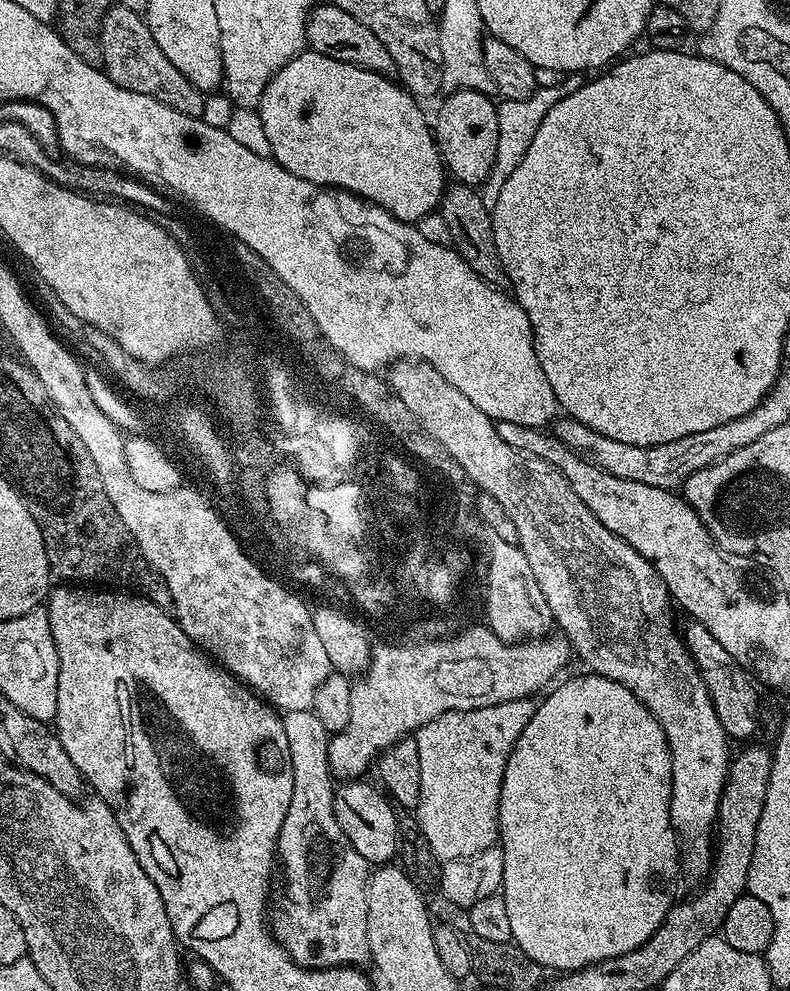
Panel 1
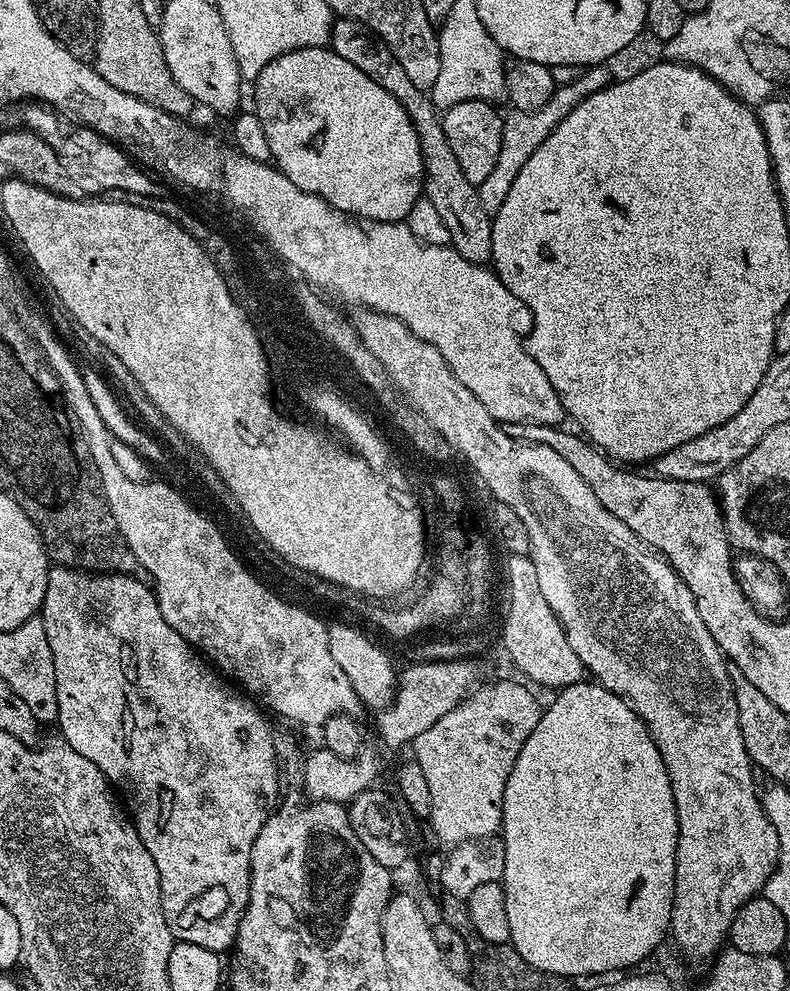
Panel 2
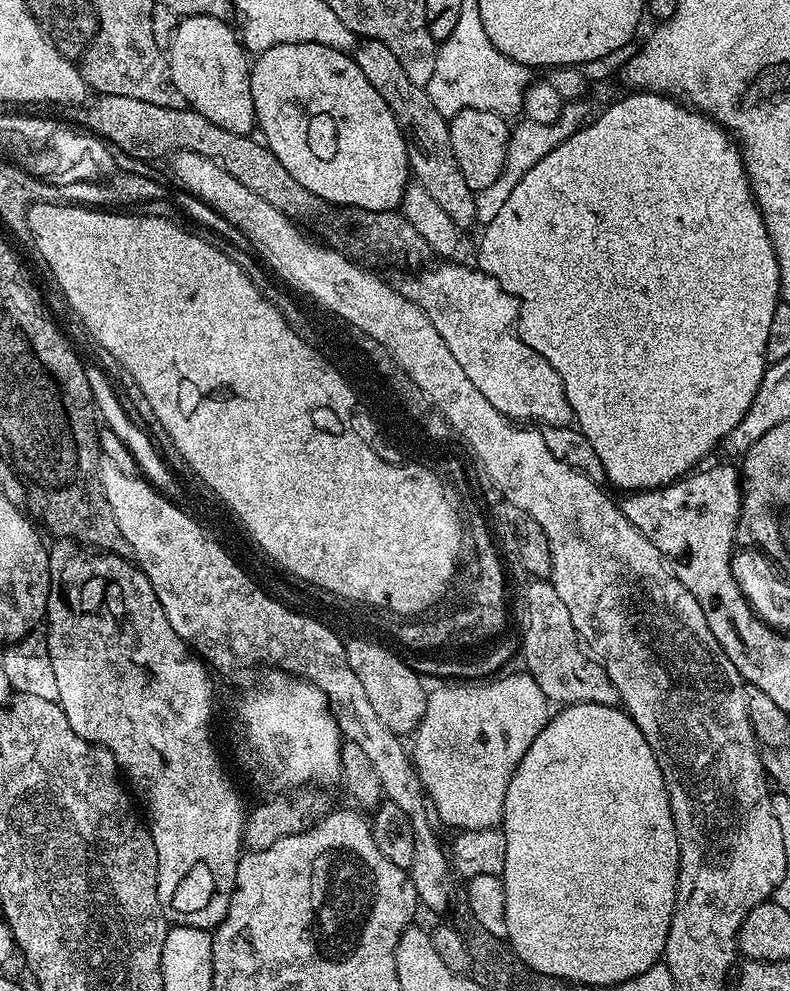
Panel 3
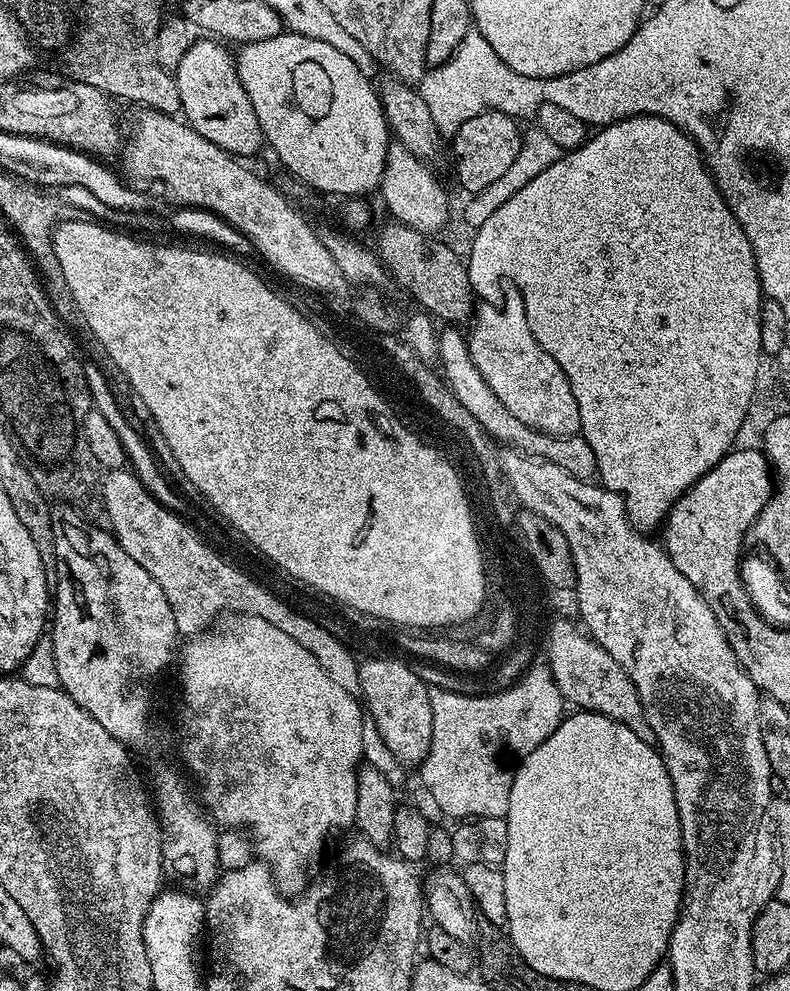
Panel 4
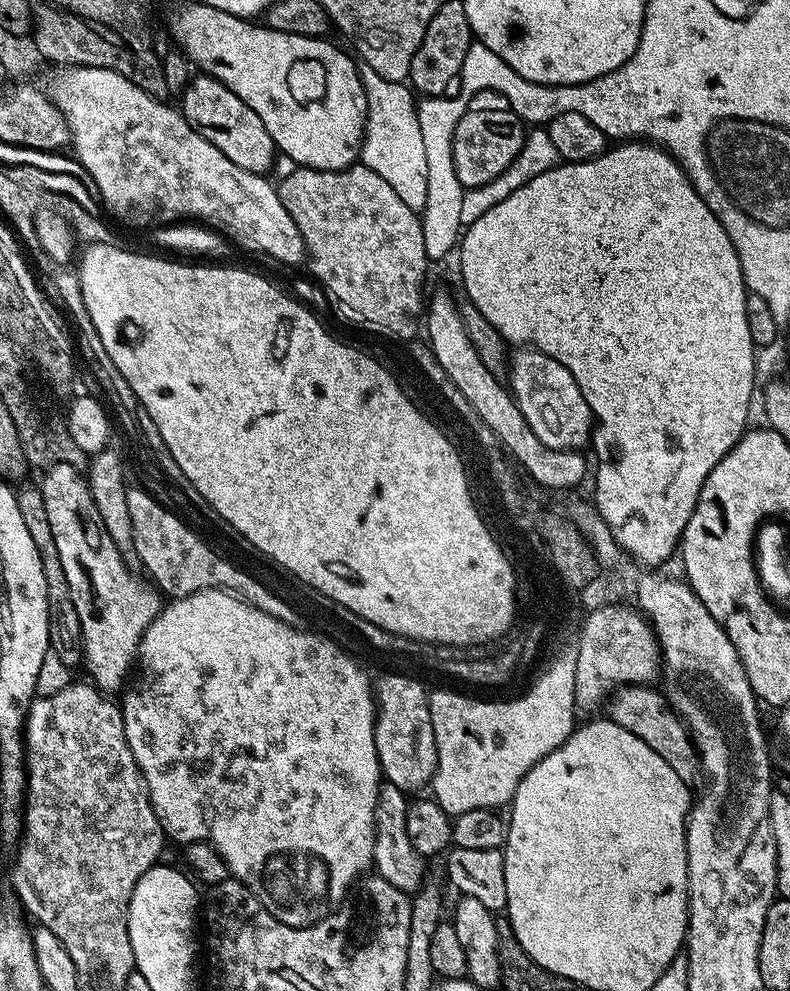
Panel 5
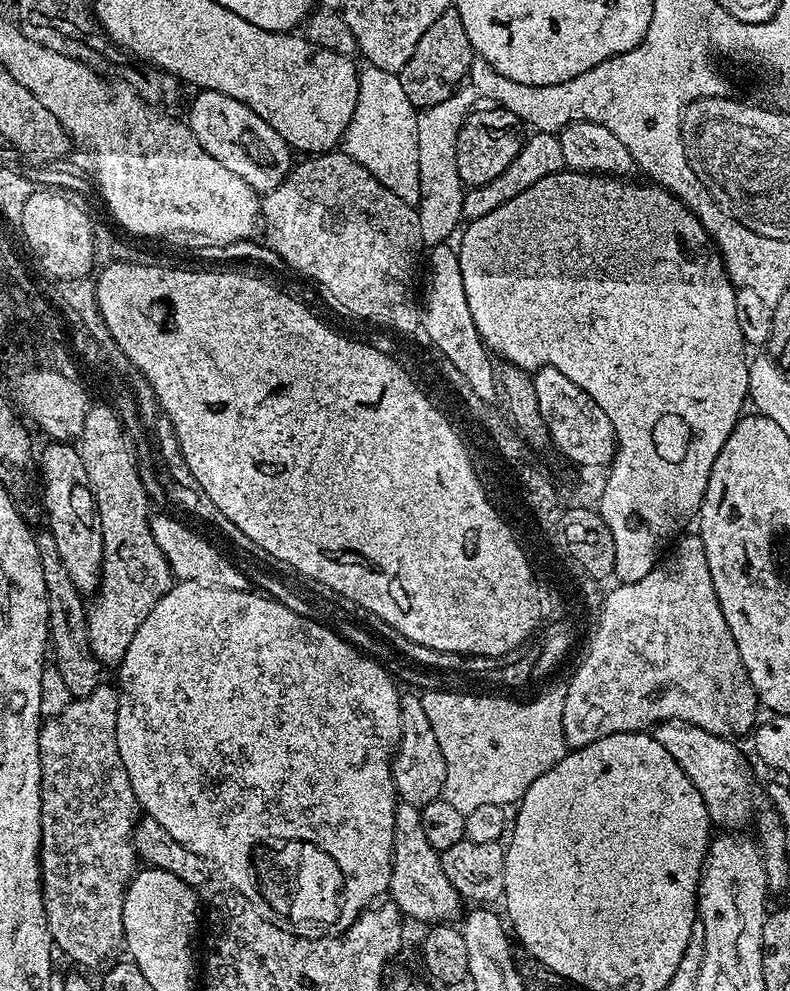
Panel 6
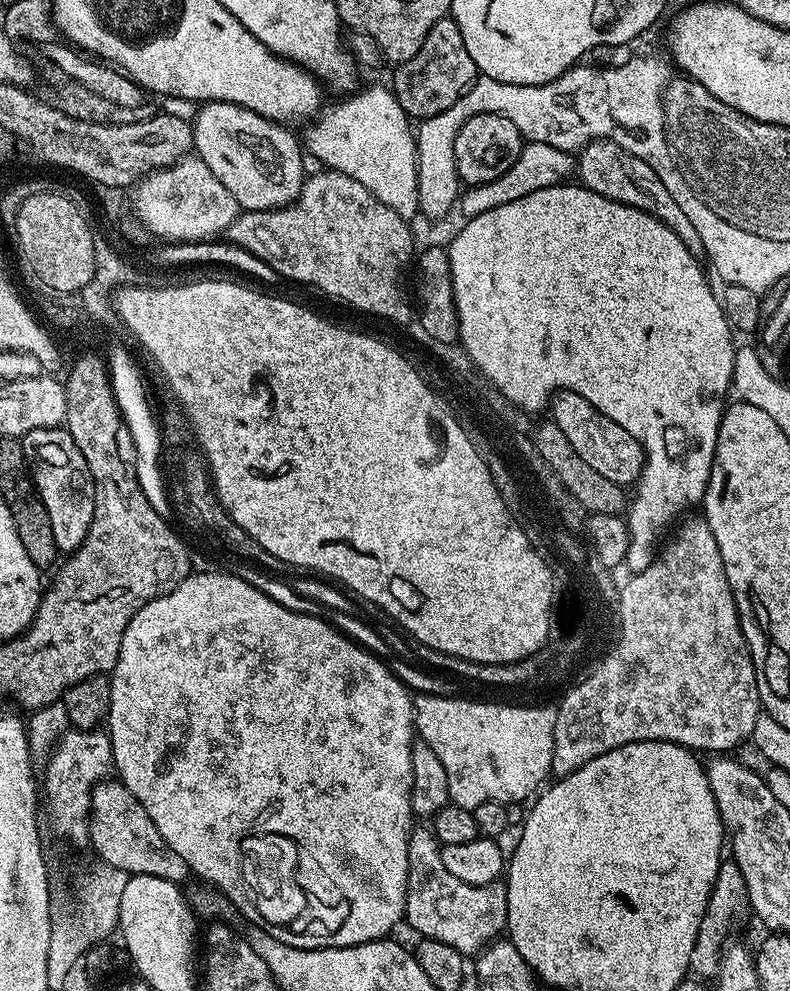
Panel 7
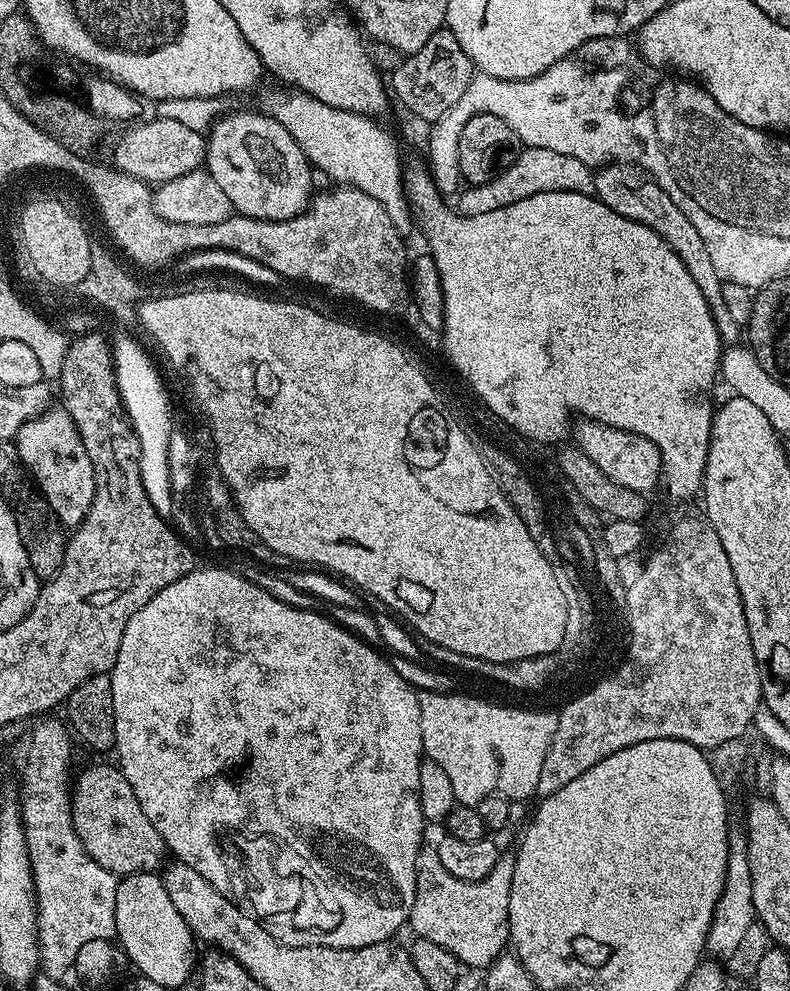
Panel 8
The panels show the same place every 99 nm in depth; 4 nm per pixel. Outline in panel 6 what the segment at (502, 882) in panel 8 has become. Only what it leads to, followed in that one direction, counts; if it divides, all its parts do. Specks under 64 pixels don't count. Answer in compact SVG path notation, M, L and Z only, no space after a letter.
M400 802L396 805L396 817L394 818L394 846L392 847L392 873L388 883L391 903L400 907L401 912L409 921L425 920L425 925L431 926L441 922L452 922L460 912L462 898L454 886L450 886L450 878L442 870L440 853L430 846L426 839L426 834L422 831L422 820L420 818L420 808Z

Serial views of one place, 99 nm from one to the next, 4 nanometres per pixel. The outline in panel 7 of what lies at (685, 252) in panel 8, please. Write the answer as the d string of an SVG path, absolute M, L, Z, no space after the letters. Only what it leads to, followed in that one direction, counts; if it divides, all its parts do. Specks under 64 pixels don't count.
M610 139L591 140L585 148L580 149L578 159L580 161L575 161L574 172L579 183L585 188L594 190L594 194L602 194L602 198L610 198L614 202L634 206L634 210L642 210L658 218L666 226L670 226L670 230L674 230L678 238L682 238L686 250L697 254L703 253L702 238L698 238L698 230L694 230L690 218L686 218L683 204L674 202L670 190L662 186L662 178L658 178L658 174L654 174L654 170L650 170L650 166L646 166L642 158L634 158L634 154L622 150L618 142Z

